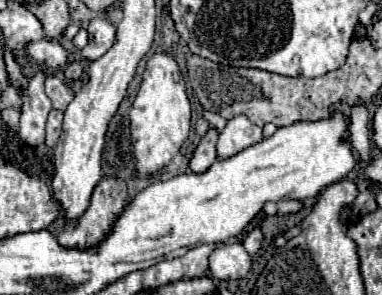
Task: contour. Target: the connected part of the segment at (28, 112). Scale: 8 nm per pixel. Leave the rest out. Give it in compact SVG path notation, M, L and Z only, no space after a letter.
M38 70L34 78L30 78L30 84L26 88L22 116L18 124L18 134L26 144L30 146L44 144L44 126L50 110L52 102L44 92L44 72Z

